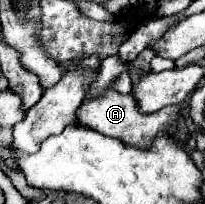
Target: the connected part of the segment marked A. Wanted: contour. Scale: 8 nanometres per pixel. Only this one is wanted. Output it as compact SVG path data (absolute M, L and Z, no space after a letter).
M109 90L105 94L101 94L99 98L93 98L85 104L81 104L77 110L77 120L81 124L85 124L87 128L93 128L105 136L113 136L113 138L121 140L127 146L149 148L159 134L171 134L173 132L173 128L177 126L179 112L181 112L179 106L165 106L153 114L143 114L143 112L139 112L137 102L131 94L119 94L115 90Z

